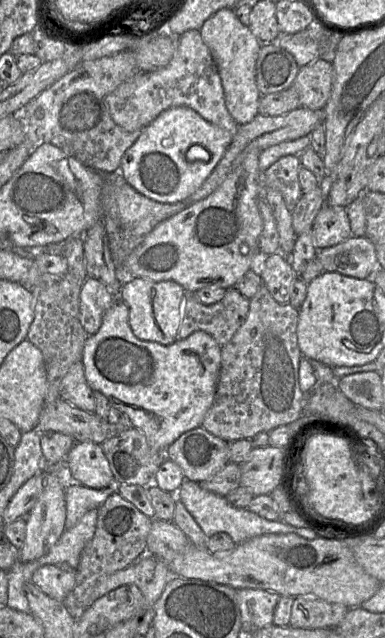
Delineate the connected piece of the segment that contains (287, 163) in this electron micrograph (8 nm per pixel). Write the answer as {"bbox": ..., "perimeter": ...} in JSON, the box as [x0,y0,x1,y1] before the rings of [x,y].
{"bbox":[262,155,302,212],"perimeter":[[[287,155],[278,159],[262,172],[262,186],[279,191],[290,212],[294,210],[302,195],[298,181],[300,167],[299,155]]]}

